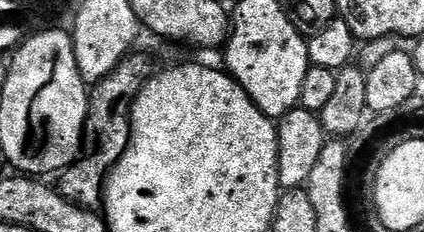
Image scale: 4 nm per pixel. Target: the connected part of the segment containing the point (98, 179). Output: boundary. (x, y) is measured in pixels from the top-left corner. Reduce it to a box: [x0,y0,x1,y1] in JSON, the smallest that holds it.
[60,51,156,210]

